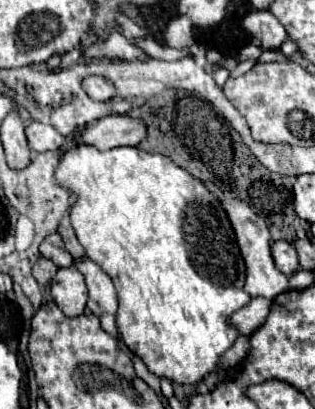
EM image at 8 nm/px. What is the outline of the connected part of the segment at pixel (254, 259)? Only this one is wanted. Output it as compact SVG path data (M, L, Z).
M224 193L224 197L220 199L222 201L222 207L226 209L228 213L228 219L234 227L234 233L236 233L236 241L238 241L238 247L240 247L240 253L244 257L244 263L246 263L246 283L244 283L244 289L246 293L250 293L252 297L266 297L266 299L274 299L278 293L284 293L288 291L288 277L284 273L280 273L274 265L274 259L272 259L272 249L270 249L270 231L266 227L266 223L242 201L238 199L234 193Z

